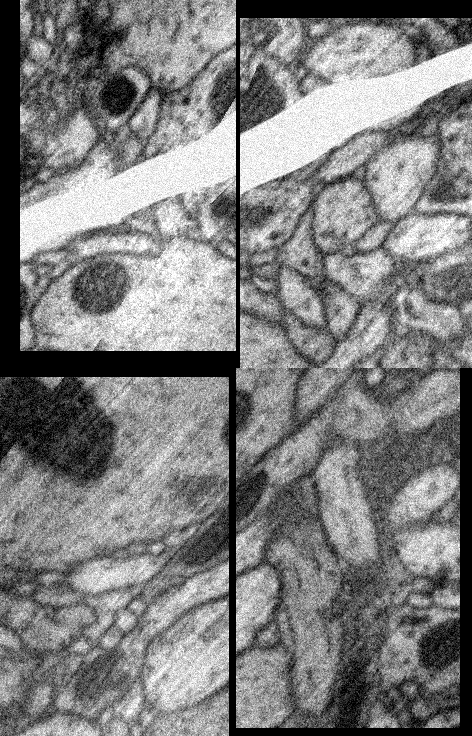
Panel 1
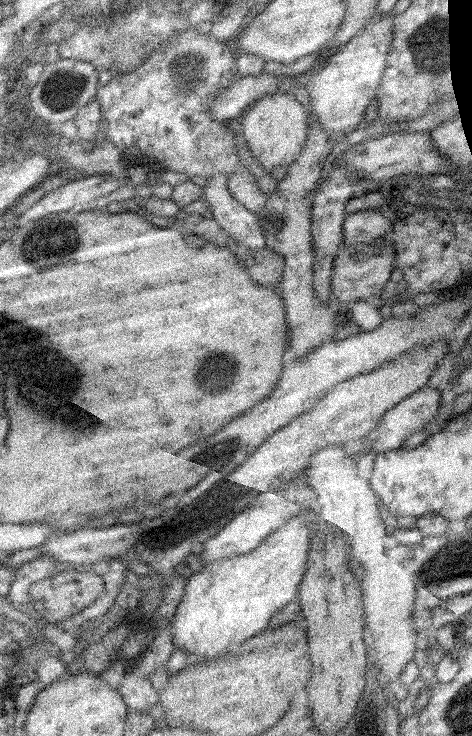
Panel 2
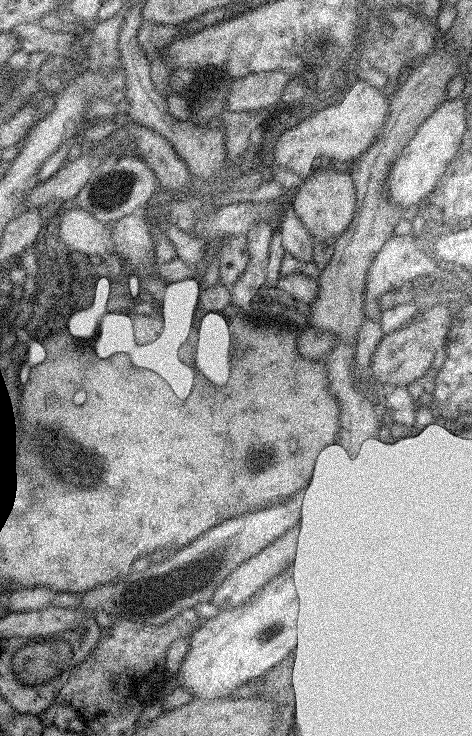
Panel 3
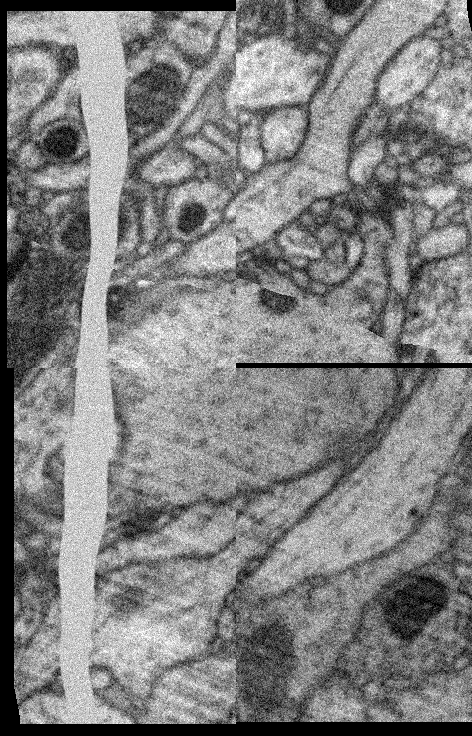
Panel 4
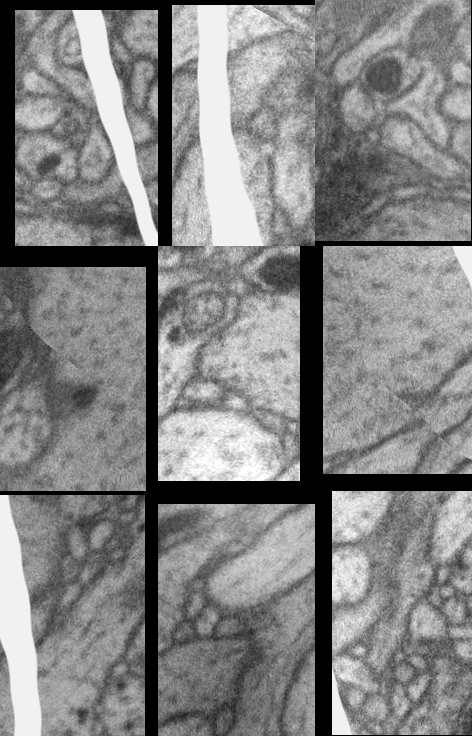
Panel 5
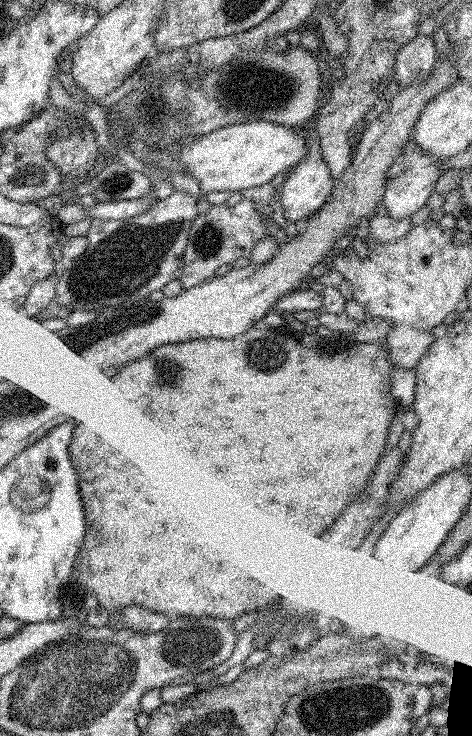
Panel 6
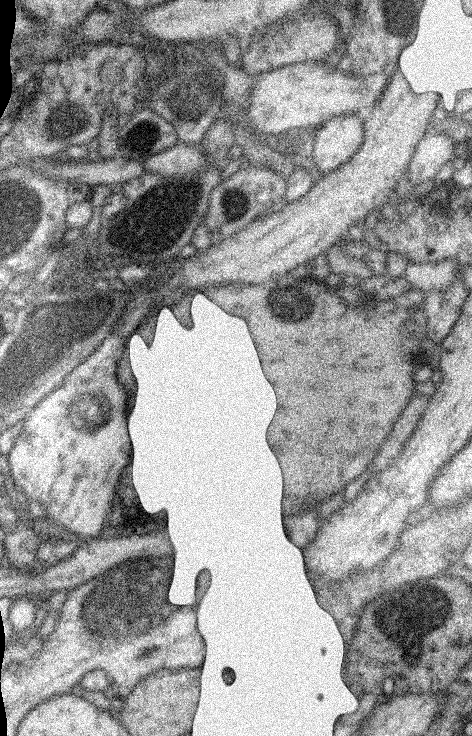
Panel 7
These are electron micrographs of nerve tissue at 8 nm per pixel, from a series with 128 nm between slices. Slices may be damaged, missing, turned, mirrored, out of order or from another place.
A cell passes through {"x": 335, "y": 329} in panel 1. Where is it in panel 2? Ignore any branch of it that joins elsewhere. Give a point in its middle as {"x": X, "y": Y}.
{"x": 286, "y": 219}

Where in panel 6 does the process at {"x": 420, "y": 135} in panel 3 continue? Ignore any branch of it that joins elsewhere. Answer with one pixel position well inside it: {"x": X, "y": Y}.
{"x": 446, "y": 127}

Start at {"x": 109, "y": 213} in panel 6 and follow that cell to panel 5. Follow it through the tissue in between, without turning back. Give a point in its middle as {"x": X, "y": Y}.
{"x": 31, "y": 113}

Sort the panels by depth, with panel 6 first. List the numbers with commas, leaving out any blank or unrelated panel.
6, 7, 4, 5, 3, 2, 1

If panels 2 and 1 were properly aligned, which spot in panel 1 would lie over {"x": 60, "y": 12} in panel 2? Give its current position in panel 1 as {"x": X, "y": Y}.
{"x": 124, "y": 28}

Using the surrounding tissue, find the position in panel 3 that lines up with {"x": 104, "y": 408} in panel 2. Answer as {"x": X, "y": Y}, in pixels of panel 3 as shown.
{"x": 125, "y": 503}

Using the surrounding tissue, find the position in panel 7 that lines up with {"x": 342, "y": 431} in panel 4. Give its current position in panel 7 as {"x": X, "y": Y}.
{"x": 344, "y": 445}

